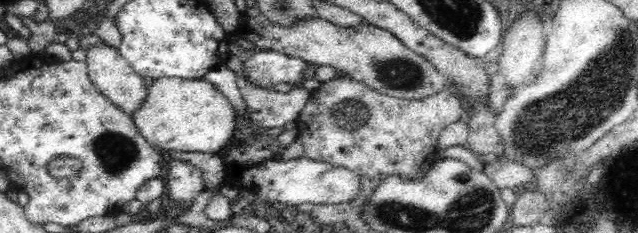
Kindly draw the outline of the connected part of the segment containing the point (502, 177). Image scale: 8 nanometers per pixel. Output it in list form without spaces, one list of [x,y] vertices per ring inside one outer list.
[[[501,158],[498,162],[486,164],[484,173],[491,180],[494,180],[495,185],[500,189],[523,188],[534,176],[534,173],[528,168],[507,162],[504,158]]]

